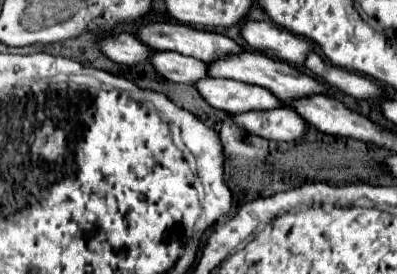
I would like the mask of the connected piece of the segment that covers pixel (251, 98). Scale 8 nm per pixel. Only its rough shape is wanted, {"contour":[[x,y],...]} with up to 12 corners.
{"contour":[[233,79],[195,87],[229,115],[283,107],[269,89]]}

